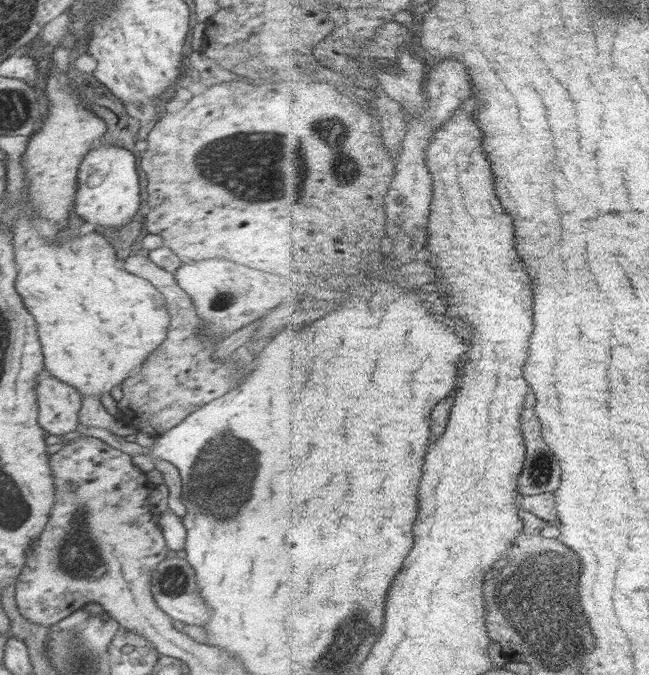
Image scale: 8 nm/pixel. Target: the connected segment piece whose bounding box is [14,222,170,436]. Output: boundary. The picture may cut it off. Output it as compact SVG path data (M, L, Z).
M16 222L14 228L14 256L20 268L16 290L22 296L28 312L36 318L44 352L44 369L37 376L37 400L40 402L37 421L45 432L64 436L74 432L80 423L82 396L101 397L119 384L124 385L125 380L133 375L134 368L138 368L150 356L150 352L164 342L170 315L165 306L165 297L150 282L116 266L116 250L103 235L90 232L66 242L44 242L32 230L30 222Z

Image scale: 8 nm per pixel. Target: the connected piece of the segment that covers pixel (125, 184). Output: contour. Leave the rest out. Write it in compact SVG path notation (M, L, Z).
M100 146L87 152L78 170L78 194L74 212L84 218L86 226L120 228L132 220L140 211L140 184L136 171L136 158L128 150L114 146Z

